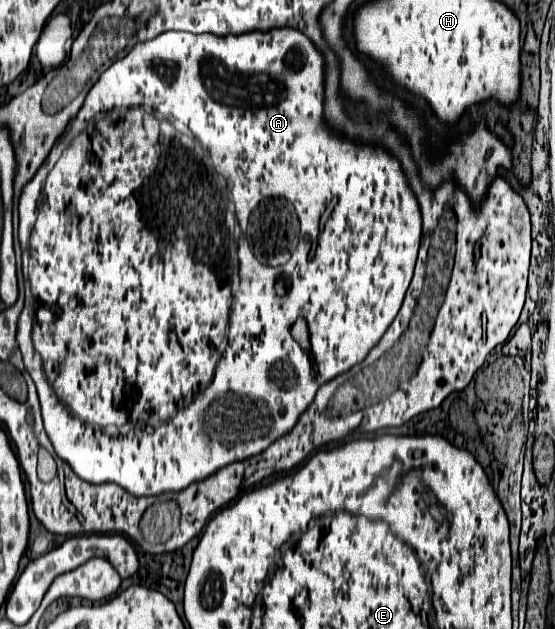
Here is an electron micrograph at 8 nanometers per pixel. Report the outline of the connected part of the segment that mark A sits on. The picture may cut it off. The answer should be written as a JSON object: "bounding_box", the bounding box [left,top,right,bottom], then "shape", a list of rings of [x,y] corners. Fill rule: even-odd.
{"bounding_box":[17,28,421,496],"shape":[[[273,28],[269,32],[247,32],[247,34],[229,34],[229,36],[215,36],[215,34],[189,34],[189,32],[163,32],[161,36],[153,38],[153,40],[147,40],[147,42],[137,42],[129,54],[121,60],[115,60],[105,72],[101,72],[97,84],[93,84],[93,88],[89,90],[87,98],[85,98],[85,104],[81,106],[81,110],[77,112],[77,116],[69,122],[69,128],[65,130],[65,133],[55,143],[48,158],[38,169],[37,174],[33,180],[29,180],[29,184],[25,184],[23,192],[19,200],[19,229],[18,237],[23,253],[31,254],[29,256],[29,262],[22,262],[22,270],[24,275],[29,275],[29,284],[26,284],[25,290],[25,304],[19,320],[17,320],[17,344],[19,344],[19,350],[23,354],[23,360],[25,360],[25,370],[31,372],[31,378],[37,386],[37,392],[39,392],[39,402],[41,402],[41,414],[43,414],[43,424],[45,424],[45,432],[57,452],[57,456],[67,462],[71,466],[71,470],[85,482],[89,484],[105,484],[105,482],[115,482],[119,484],[121,488],[125,488],[129,494],[133,496],[155,496],[155,494],[163,494],[163,492],[181,492],[185,490],[189,484],[197,482],[197,480],[205,480],[209,476],[213,476],[213,472],[221,470],[225,464],[233,464],[235,460],[247,460],[249,456],[257,456],[257,452],[265,452],[265,448],[269,448],[269,444],[273,444],[275,440],[279,440],[281,436],[285,436],[285,432],[293,430],[293,424],[297,424],[297,420],[301,418],[301,412],[305,412],[305,408],[309,408],[309,404],[313,402],[313,396],[317,394],[317,388],[321,388],[321,384],[327,384],[329,380],[333,380],[335,376],[351,370],[355,364],[363,362],[365,356],[369,354],[369,350],[383,338],[383,334],[387,332],[387,328],[391,326],[391,322],[395,320],[401,304],[403,304],[403,298],[405,298],[405,292],[409,288],[409,282],[411,282],[411,276],[413,276],[413,268],[415,268],[415,260],[417,260],[417,250],[419,250],[419,240],[421,240],[421,212],[419,212],[419,204],[413,196],[413,192],[409,190],[407,182],[405,182],[405,174],[399,166],[399,162],[389,156],[387,152],[379,150],[379,148],[371,148],[371,146],[357,146],[345,138],[337,138],[321,120],[323,116],[323,58],[321,54],[315,50],[315,46],[311,44],[311,40],[301,34],[299,30],[293,30],[293,28]],[[337,198],[337,208],[333,208],[329,220],[325,222],[323,230],[321,230],[321,218],[325,214],[325,210],[329,208],[331,200]],[[237,220],[239,220],[239,226],[243,230],[243,236],[245,240],[239,242],[239,256],[237,256],[237,234],[235,234],[235,228],[237,228]],[[239,260],[241,260],[241,286],[239,286],[239,292],[231,294],[231,288],[233,284],[237,284],[239,280]],[[299,316],[305,316],[307,322],[309,322],[309,330],[311,330],[311,354],[317,362],[317,372],[311,372],[311,362],[309,362],[309,356],[303,354],[301,346],[293,340],[291,336],[291,326],[295,324],[295,320]],[[225,332],[227,332],[227,350],[225,354],[219,352],[219,346],[223,344],[225,340]]]}

